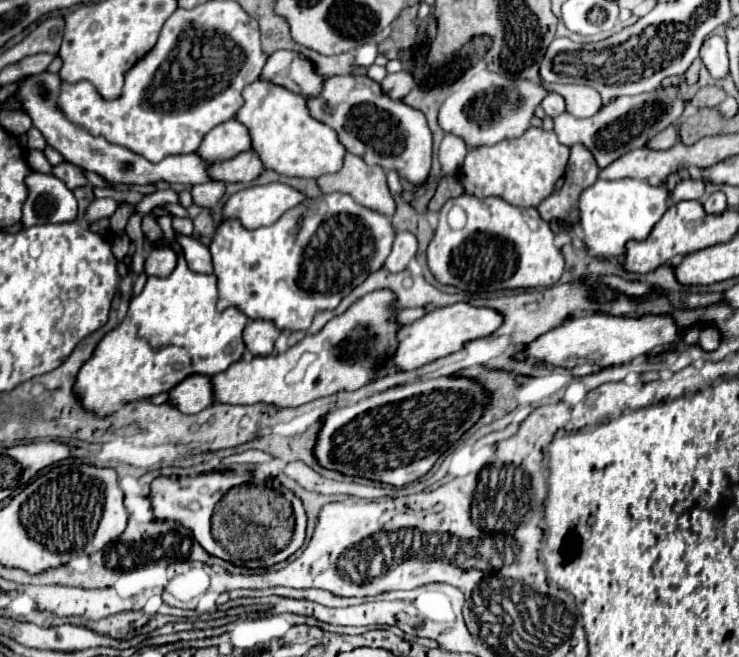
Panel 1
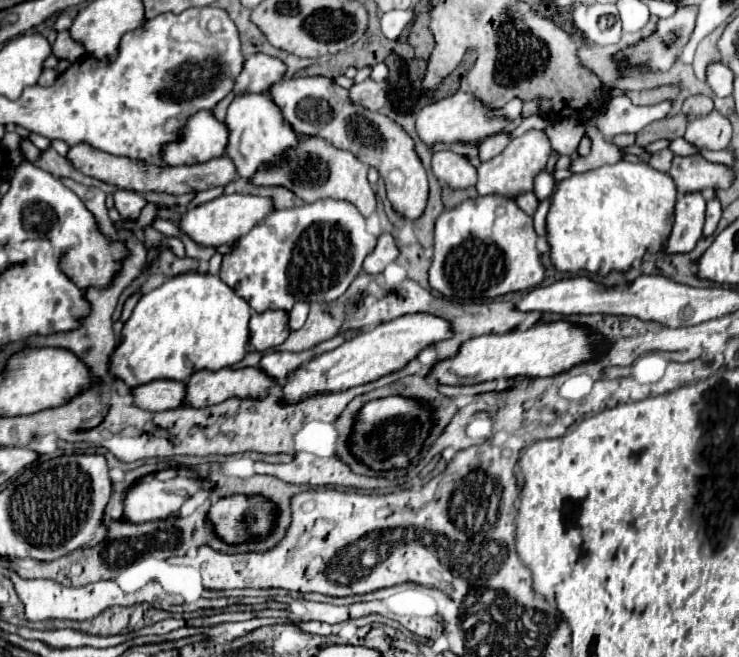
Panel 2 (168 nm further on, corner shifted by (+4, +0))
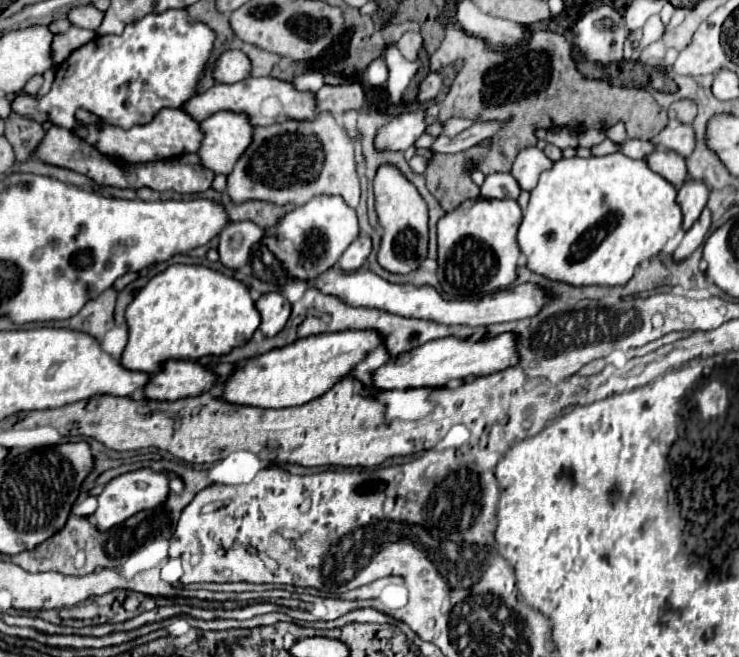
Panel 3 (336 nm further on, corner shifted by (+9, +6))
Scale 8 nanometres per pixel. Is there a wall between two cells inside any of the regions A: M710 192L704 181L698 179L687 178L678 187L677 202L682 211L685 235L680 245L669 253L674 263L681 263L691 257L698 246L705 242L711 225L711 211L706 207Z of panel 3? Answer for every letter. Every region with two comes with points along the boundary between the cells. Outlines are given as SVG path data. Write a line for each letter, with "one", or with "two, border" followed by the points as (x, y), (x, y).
A: two, border (705, 205), (696, 219), (685, 232)

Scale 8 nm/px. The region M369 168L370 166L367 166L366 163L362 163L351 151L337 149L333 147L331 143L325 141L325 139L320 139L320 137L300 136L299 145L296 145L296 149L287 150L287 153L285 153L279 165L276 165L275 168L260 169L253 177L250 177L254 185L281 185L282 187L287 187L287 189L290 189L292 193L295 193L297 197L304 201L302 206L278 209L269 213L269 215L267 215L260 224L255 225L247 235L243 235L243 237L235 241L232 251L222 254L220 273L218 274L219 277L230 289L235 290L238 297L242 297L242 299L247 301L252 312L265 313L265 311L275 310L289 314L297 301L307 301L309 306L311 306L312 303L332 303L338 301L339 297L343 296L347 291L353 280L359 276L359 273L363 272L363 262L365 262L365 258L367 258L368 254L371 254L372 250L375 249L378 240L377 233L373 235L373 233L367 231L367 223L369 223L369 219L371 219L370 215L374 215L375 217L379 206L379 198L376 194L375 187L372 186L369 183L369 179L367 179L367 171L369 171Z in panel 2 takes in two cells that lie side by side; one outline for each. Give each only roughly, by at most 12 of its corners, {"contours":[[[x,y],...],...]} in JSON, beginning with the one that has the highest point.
{"contours":[[[300,136],[254,185],[287,187],[304,204],[349,201],[366,219],[379,198],[351,151]],[[349,201],[278,209],[222,254],[252,312],[332,303],[378,235]]]}

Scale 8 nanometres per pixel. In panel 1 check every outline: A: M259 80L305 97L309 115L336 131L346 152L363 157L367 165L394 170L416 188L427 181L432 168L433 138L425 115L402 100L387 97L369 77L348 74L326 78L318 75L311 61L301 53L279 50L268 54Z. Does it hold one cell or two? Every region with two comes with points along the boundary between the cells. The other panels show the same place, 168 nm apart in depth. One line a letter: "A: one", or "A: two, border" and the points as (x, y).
A: two, border (326, 78), (318, 94), (305, 97)

